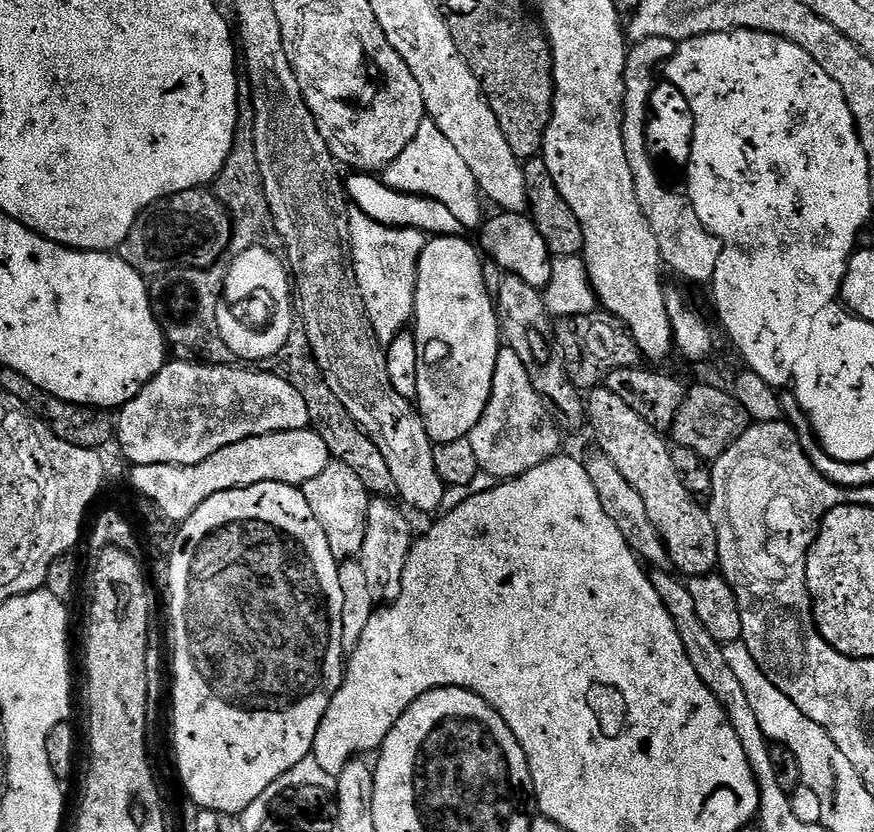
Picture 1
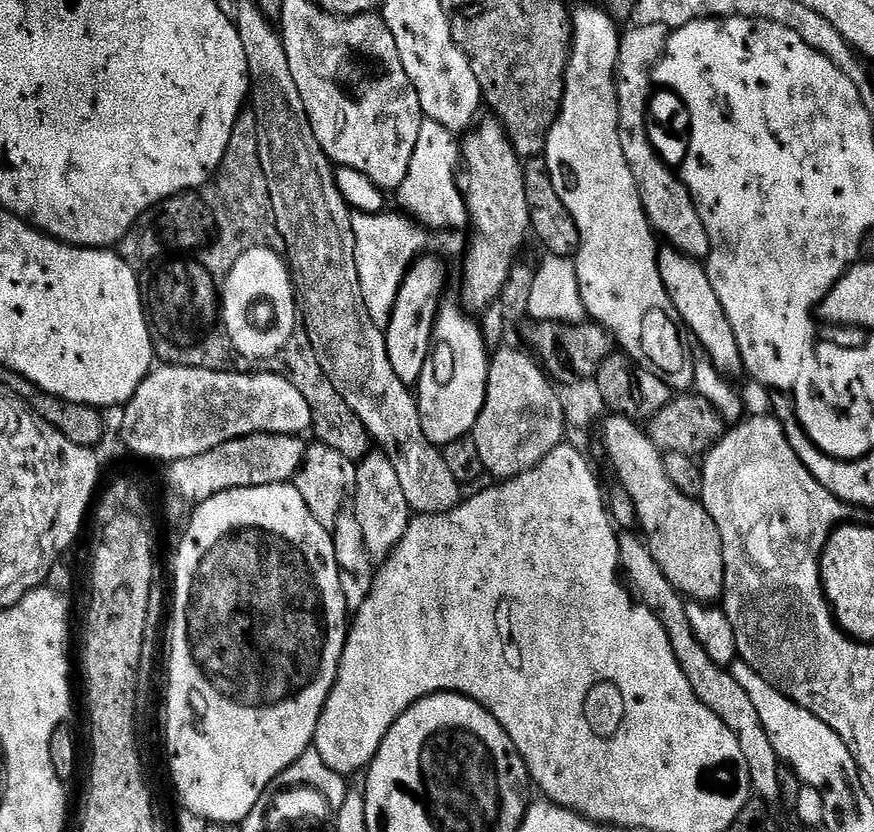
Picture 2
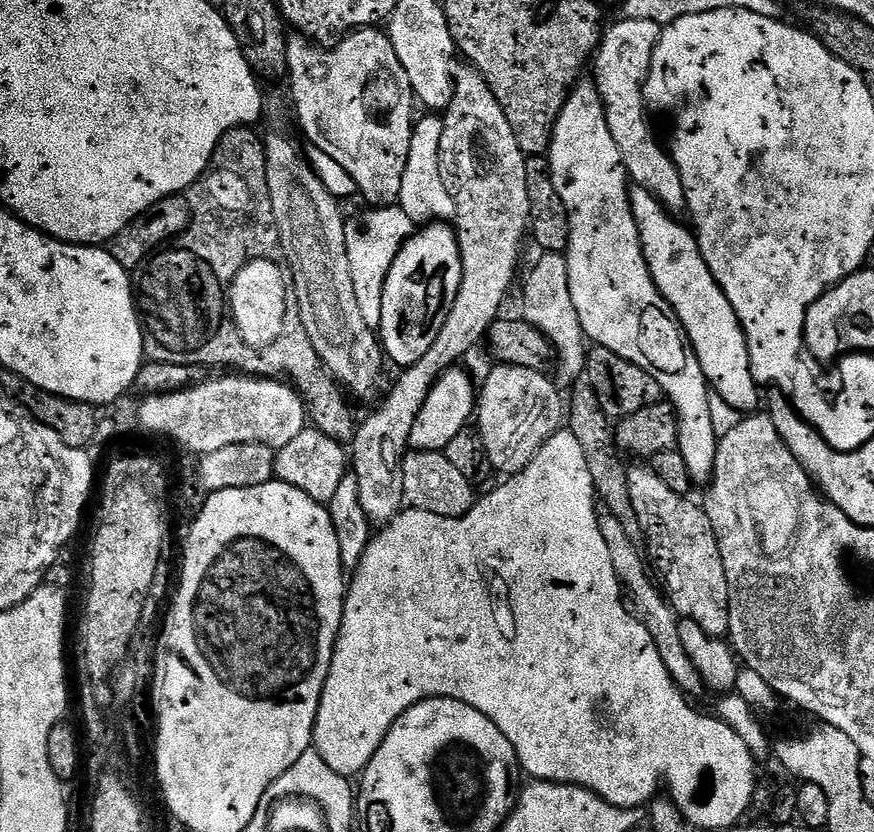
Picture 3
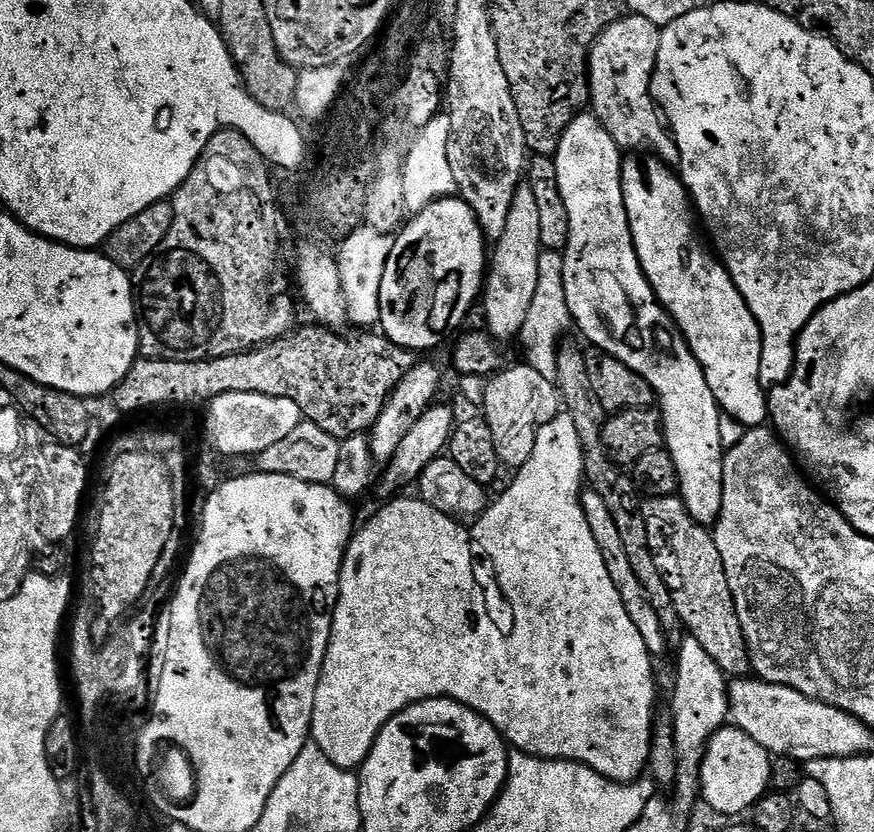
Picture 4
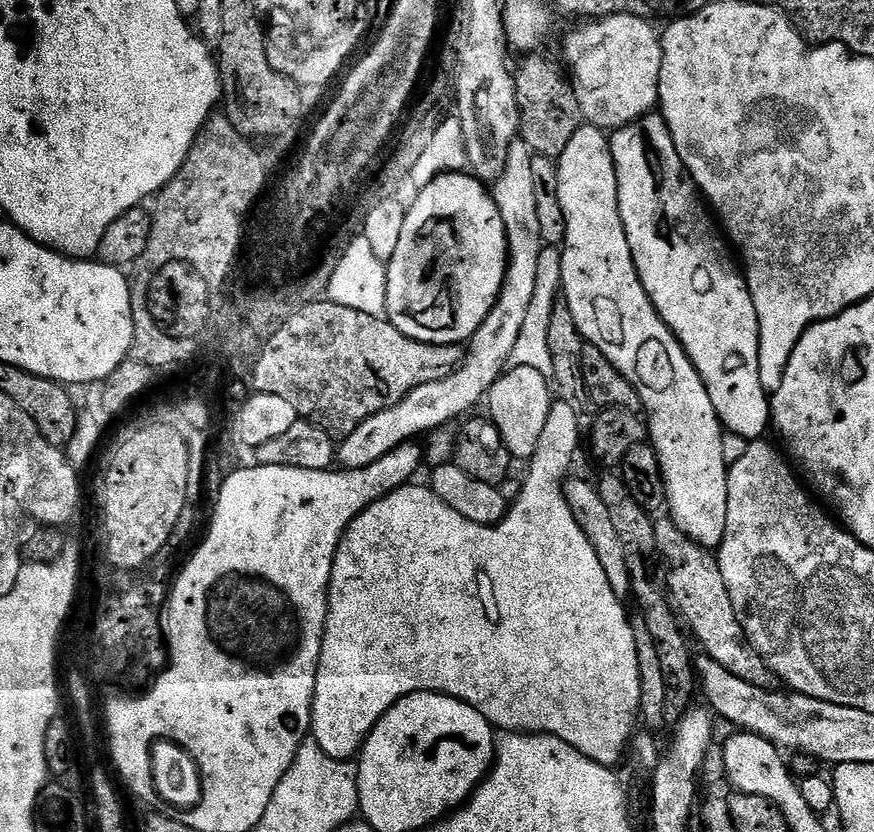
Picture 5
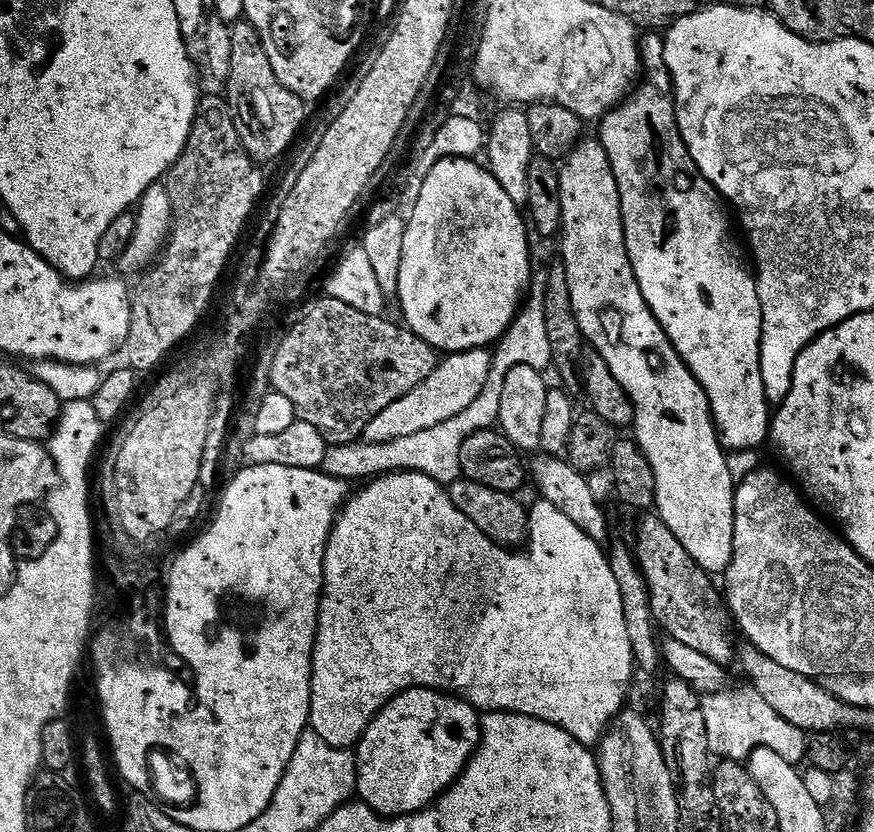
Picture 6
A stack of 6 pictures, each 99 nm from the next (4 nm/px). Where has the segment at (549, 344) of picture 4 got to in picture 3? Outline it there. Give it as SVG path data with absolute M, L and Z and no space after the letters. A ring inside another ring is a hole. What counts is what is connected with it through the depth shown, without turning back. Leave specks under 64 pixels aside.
M545 252L537 257L536 265L529 270L528 277L524 280L522 316L552 343L556 387L561 390L572 390L585 375L590 348L586 343L582 322L578 318L578 310L574 310L574 298L570 298L568 257L559 252Z

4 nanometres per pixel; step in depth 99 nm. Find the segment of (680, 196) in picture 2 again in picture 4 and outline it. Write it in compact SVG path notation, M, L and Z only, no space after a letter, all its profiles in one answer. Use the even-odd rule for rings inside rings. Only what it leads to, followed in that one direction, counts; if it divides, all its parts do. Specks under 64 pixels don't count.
M635 14L625 15L624 19L610 25L596 39L596 44L592 47L592 55L588 57L588 87L591 111L596 119L602 122L602 126L610 134L610 138L614 138L614 142L620 149L647 150L659 156L665 164L672 166L680 158L676 141L666 131L665 121L658 111L656 101L652 99L652 72L656 69L661 31L661 25L646 22L646 18Z

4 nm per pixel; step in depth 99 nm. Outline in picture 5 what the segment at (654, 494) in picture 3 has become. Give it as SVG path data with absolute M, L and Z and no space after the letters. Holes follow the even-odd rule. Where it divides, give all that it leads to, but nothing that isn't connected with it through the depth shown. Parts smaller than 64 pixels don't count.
M671 518L660 519L655 521L656 551L666 573L670 599L687 631L694 637L695 643L697 640L704 647L703 655L730 670L734 678L742 678L742 682L750 682L750 686L772 688L772 671L768 669L762 654L758 654L756 647L748 641L742 622L738 622L738 614L734 614L734 602L730 602L730 590L726 590L726 578L722 578L719 559L709 549L691 540Z

